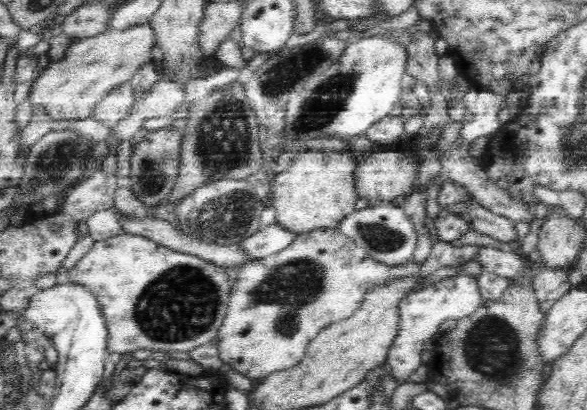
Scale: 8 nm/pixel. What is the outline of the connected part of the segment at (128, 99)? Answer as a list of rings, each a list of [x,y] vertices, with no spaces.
[[[124,82],[94,106],[92,117],[108,127],[114,127],[122,118],[128,116],[135,104],[134,99],[135,93],[132,91],[131,82]]]

